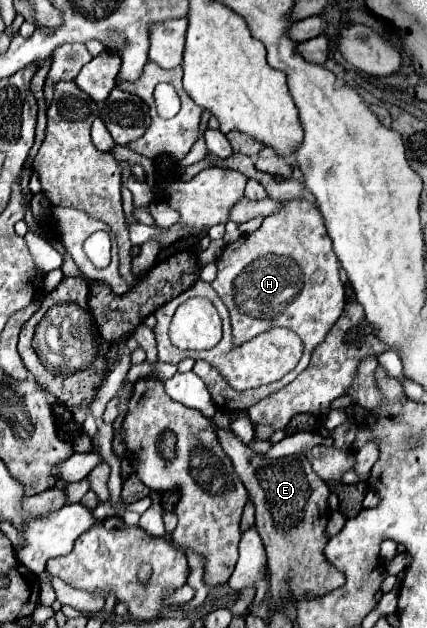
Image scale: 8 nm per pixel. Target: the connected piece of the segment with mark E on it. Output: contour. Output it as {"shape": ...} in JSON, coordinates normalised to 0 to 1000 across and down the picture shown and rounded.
{"shape":[[[506,682],[506,691],[600,809],[600,844],[614,854],[628,882],[628,904],[637,911],[637,955],[651,959],[665,946],[679,946],[679,959],[689,962],[717,946],[763,946],[796,936],[806,930],[806,914],[754,882],[754,869],[763,866],[759,841],[773,825],[773,777],[735,755],[726,732],[707,723],[651,732],[614,729],[571,710],[543,688]]]}

